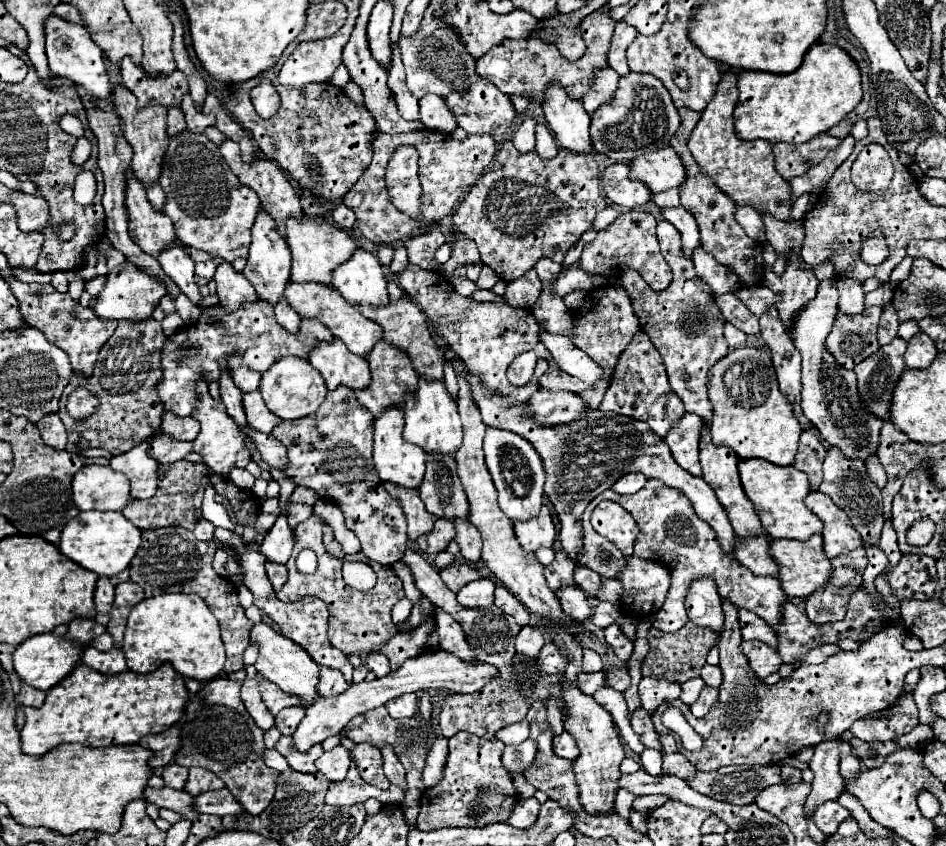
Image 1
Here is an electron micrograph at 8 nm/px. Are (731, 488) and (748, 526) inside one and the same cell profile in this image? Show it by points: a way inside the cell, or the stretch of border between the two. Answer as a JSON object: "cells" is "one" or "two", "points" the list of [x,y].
{"cells":"one","points":[[748,507]]}

